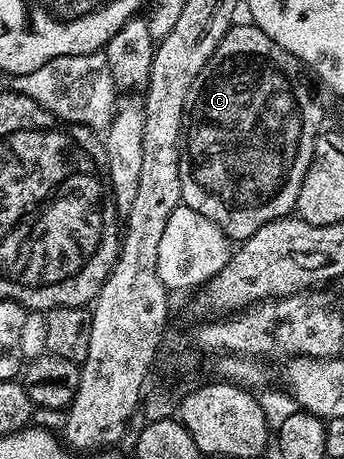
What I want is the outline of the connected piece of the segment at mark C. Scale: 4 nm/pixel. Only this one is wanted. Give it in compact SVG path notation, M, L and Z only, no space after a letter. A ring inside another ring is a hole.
M234 24L222 36L214 56L198 72L188 93L180 147L180 200L202 212L233 243L254 236L258 228L295 211L302 180L310 168L317 134L324 114L304 79L299 58L282 48L255 24Z

